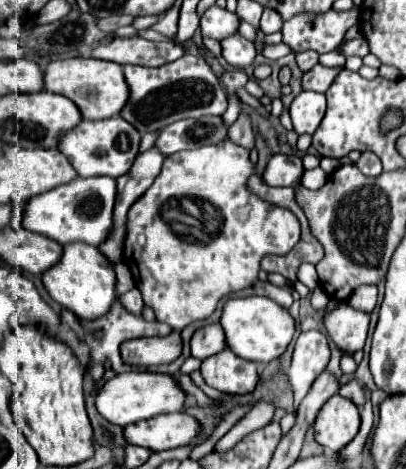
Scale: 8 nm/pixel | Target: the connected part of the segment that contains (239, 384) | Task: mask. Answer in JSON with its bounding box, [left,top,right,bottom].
[199,349,259,395]

